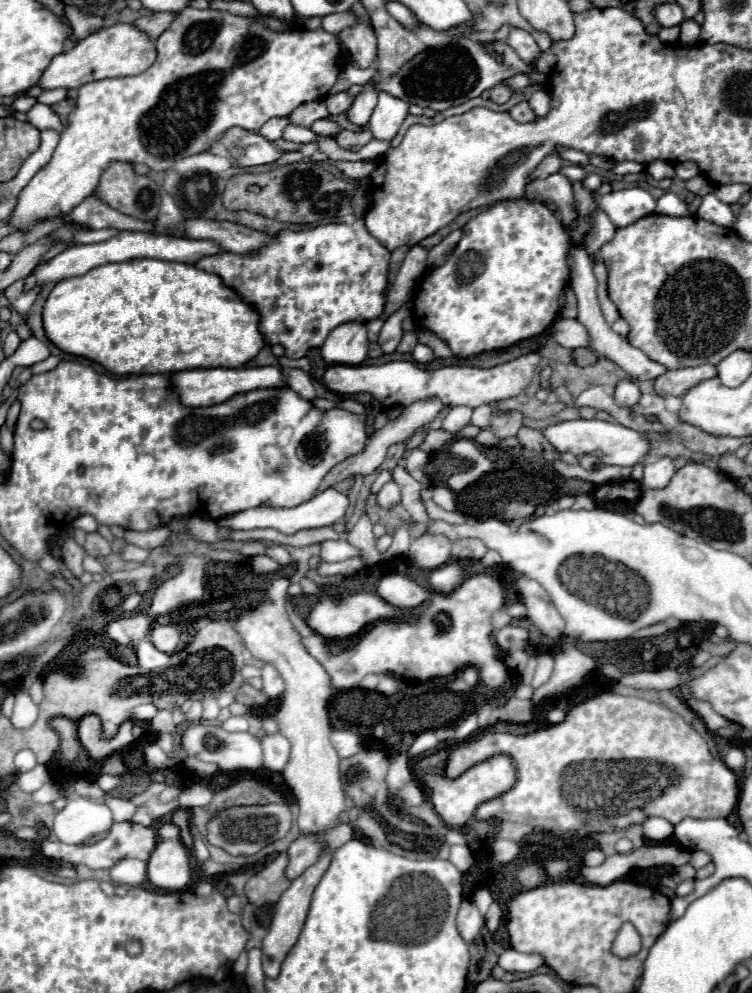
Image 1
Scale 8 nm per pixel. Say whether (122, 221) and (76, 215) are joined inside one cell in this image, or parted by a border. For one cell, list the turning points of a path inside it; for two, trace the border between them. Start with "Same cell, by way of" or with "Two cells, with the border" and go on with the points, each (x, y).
Same cell, by way of (95, 206)

